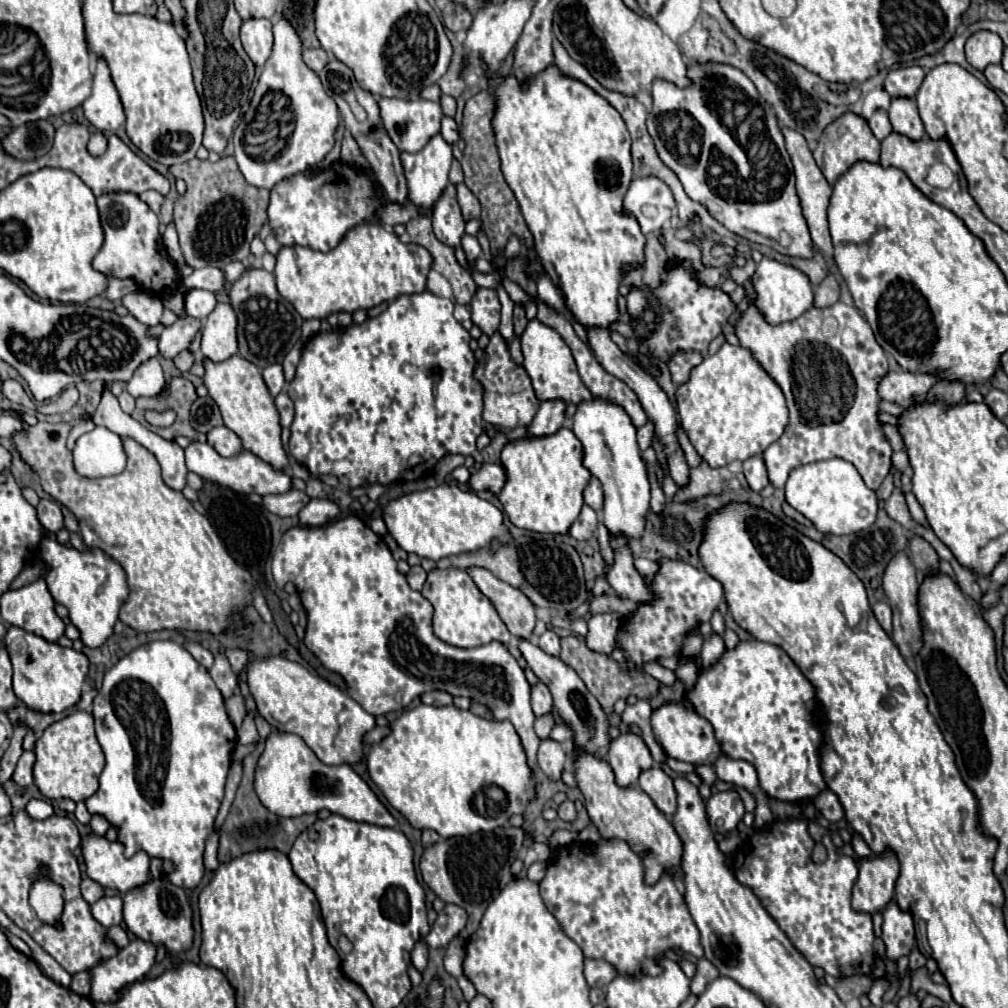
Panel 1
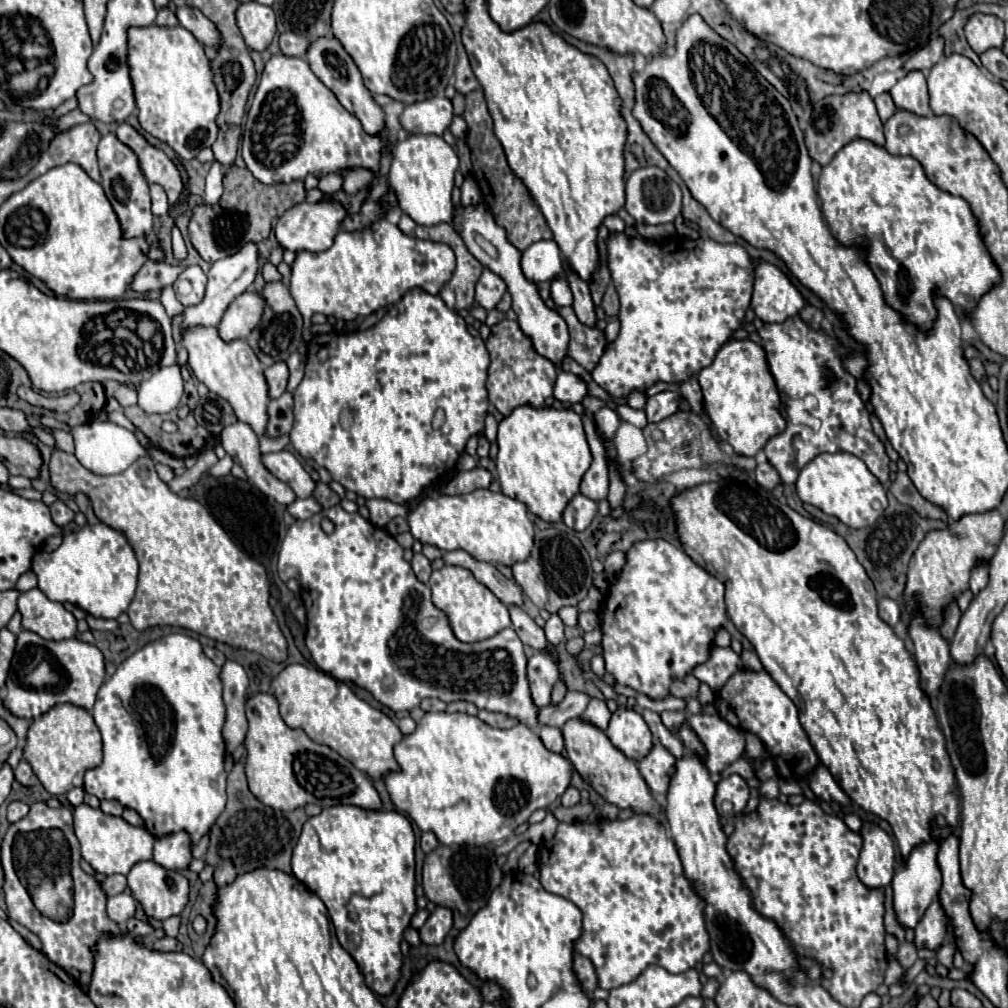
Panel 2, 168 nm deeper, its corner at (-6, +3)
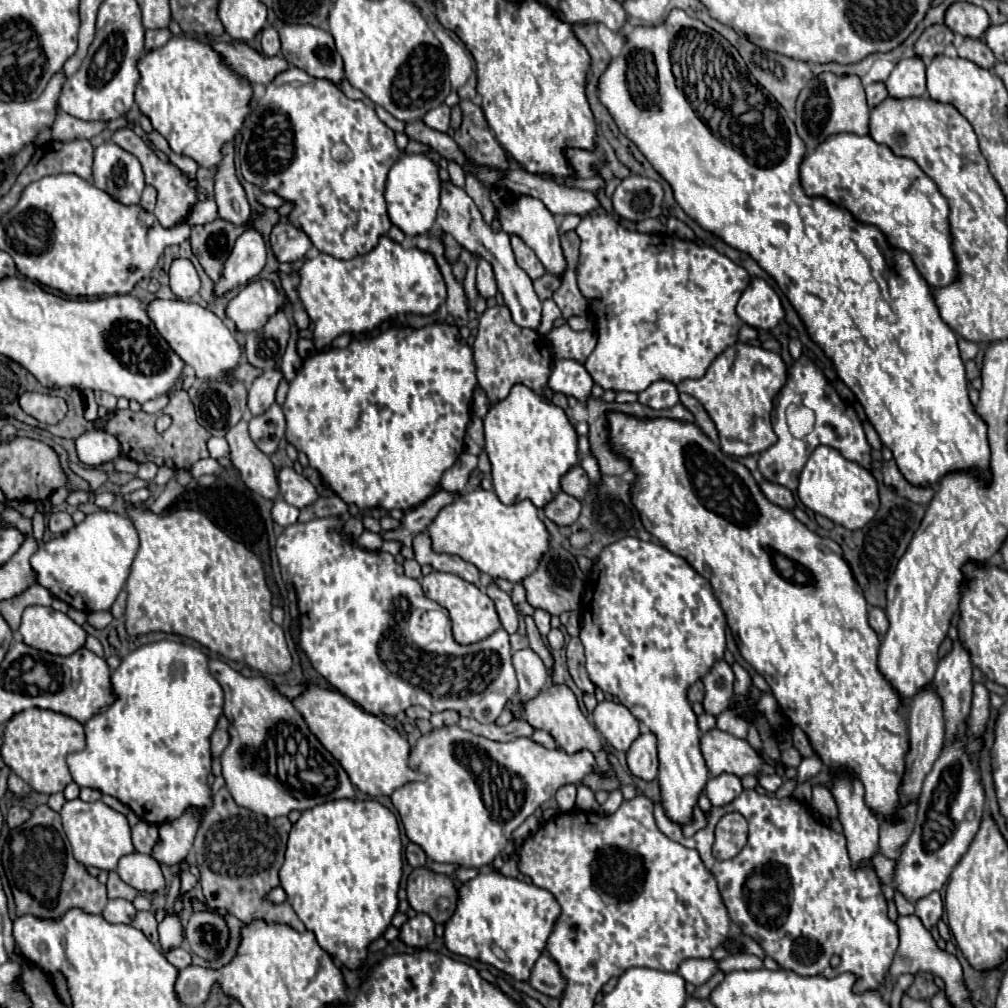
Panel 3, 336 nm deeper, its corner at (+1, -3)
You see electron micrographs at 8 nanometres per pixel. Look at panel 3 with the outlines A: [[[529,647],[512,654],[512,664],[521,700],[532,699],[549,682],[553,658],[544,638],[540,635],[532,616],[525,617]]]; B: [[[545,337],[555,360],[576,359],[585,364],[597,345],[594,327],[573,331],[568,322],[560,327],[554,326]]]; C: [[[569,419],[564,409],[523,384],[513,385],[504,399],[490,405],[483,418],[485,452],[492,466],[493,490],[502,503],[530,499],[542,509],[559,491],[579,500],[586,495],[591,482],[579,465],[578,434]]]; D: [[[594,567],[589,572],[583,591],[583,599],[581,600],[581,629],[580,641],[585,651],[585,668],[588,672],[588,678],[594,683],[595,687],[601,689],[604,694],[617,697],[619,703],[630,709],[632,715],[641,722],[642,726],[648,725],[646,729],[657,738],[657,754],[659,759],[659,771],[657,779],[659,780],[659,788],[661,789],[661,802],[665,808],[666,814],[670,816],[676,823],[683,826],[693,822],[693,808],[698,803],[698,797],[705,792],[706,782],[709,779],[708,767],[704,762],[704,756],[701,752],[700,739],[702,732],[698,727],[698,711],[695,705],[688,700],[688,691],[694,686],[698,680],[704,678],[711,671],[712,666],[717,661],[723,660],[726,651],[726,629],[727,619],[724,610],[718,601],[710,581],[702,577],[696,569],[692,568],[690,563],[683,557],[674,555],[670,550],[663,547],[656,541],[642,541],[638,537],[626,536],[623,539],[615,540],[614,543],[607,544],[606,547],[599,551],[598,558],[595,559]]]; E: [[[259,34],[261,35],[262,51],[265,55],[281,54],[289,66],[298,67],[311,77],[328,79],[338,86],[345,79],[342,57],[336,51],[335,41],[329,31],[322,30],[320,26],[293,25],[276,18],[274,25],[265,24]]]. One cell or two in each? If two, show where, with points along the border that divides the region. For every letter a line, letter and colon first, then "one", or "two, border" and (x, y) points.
A: two, border (529, 645), (542, 659), (548, 671)
B: one
C: two, border (578, 464), (574, 464), (559, 479), (561, 490)
D: one
E: two, border (273, 25), (278, 34), (281, 53)

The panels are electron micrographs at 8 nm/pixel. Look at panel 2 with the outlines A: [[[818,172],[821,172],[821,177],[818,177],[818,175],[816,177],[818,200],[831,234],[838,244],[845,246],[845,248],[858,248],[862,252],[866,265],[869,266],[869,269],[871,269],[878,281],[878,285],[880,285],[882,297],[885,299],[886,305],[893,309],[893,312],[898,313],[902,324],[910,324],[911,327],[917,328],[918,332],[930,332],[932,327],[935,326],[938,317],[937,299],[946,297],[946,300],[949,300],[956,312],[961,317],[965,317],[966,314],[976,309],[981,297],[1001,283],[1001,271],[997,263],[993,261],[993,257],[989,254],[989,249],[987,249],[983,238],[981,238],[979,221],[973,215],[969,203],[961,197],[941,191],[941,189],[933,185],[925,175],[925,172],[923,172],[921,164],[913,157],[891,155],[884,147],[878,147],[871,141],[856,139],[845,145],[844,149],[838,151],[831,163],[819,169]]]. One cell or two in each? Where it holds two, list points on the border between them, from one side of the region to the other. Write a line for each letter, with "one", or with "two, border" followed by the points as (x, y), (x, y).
A: one

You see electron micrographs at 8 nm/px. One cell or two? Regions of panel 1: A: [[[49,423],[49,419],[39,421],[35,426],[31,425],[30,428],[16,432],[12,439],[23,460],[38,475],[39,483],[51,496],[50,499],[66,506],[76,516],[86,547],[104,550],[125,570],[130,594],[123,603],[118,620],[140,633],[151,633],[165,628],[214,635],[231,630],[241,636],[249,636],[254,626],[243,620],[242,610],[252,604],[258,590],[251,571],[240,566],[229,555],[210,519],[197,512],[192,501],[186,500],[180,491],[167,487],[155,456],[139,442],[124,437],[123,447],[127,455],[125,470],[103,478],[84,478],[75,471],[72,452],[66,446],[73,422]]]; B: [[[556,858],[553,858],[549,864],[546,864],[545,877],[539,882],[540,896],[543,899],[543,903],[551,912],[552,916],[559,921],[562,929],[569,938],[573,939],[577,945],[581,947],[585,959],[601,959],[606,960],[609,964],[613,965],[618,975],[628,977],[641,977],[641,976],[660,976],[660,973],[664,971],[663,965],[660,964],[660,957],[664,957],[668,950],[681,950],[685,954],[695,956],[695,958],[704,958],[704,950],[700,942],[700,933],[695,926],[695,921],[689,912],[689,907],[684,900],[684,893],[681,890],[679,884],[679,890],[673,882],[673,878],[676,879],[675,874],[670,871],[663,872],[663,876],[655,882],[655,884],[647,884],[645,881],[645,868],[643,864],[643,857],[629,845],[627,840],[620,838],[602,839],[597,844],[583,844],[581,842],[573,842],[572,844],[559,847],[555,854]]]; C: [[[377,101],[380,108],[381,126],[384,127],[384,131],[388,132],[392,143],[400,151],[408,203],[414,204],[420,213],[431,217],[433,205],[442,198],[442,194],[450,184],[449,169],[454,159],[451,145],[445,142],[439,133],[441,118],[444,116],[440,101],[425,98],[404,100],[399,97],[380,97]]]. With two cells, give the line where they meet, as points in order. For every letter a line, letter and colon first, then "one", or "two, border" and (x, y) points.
A: one
B: one
C: two, border (438, 133), (419, 150), (400, 151)

